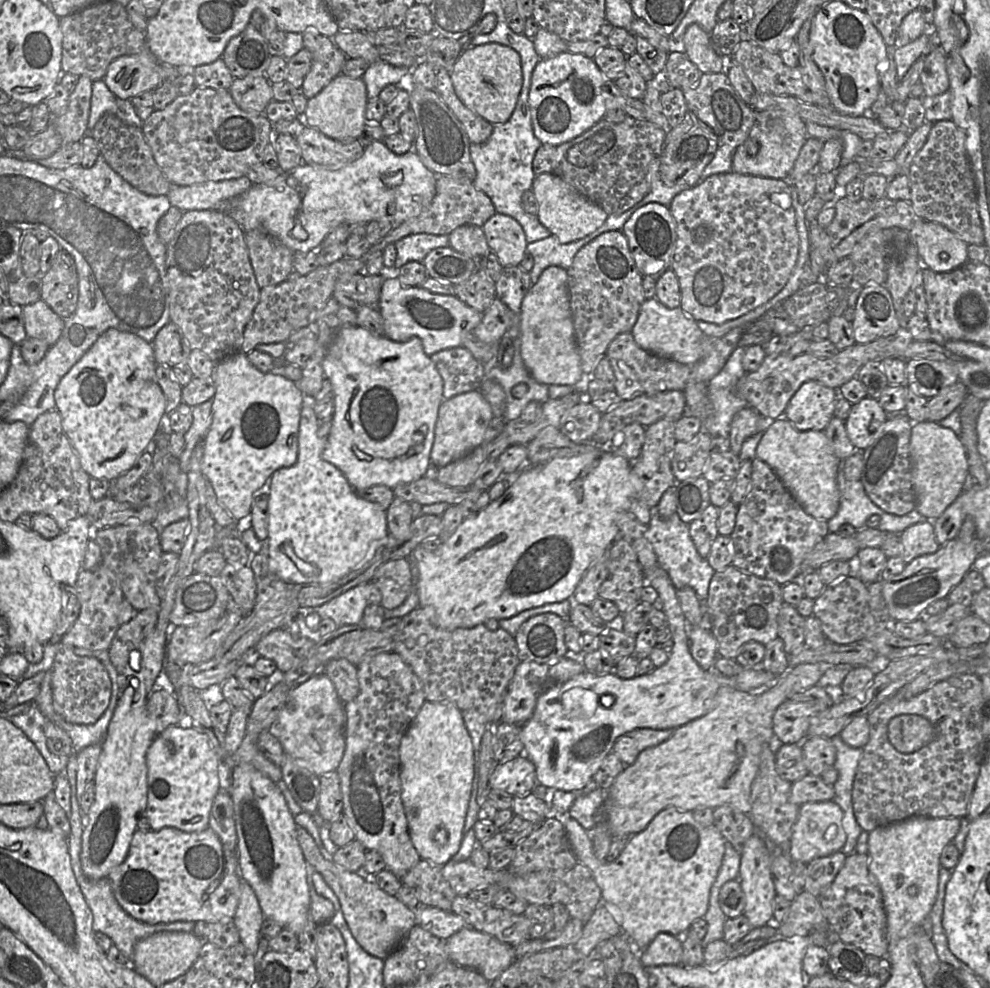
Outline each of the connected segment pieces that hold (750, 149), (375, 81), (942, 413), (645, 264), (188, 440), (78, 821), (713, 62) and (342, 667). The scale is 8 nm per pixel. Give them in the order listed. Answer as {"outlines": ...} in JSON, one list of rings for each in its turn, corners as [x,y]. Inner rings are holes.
{"outlines":[[[[784,110],[756,111],[755,123],[748,139],[734,151],[733,171],[742,175],[786,181],[808,138],[805,121],[799,116]]],[[[381,59],[370,64],[362,76],[367,90],[368,100],[379,97],[380,92],[387,85],[402,86],[405,81],[403,77],[413,68],[397,67]]],[[[958,380],[953,385],[942,389],[936,396],[928,399],[926,421],[939,422],[959,409],[967,396],[967,388]]],[[[650,202],[638,208],[626,221],[623,229],[636,267],[643,277],[657,280],[671,269],[677,241],[676,222],[669,207]]],[[[212,400],[192,407],[193,421],[190,429],[184,434],[185,446],[179,457],[180,468],[186,474],[193,450],[203,440],[211,425]]],[[[76,790],[76,796],[71,795],[71,814],[68,817],[68,819],[71,825],[71,833],[67,838],[67,843],[68,843],[69,853],[70,853],[70,858],[71,858],[71,865],[72,865],[72,869],[76,877],[76,880],[85,897],[85,900],[93,913],[93,931],[94,932],[101,932],[101,933],[106,934],[108,937],[110,937],[111,940],[113,941],[113,944],[124,954],[125,957],[127,957],[130,961],[132,961],[132,957],[134,954],[134,947],[136,943],[152,934],[163,932],[163,931],[175,931],[175,932],[192,932],[193,931],[195,922],[192,922],[192,921],[175,921],[172,923],[159,923],[159,924],[152,925],[152,924],[147,924],[139,920],[136,920],[135,918],[130,916],[117,902],[108,877],[94,880],[94,879],[88,878],[83,872],[82,863],[81,863],[81,852],[82,852],[82,836],[84,832],[84,826],[82,823],[82,817],[81,817],[81,807],[77,800],[77,790]]],[[[691,24],[683,36],[683,52],[703,73],[727,74],[726,59],[715,50],[710,35],[698,24]]],[[[345,658],[329,660],[322,668],[323,673],[333,682],[339,698],[350,702],[359,693],[357,666]]]]}

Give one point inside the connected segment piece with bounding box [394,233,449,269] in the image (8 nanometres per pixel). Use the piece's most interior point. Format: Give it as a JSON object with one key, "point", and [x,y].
{"point":[414,247]}

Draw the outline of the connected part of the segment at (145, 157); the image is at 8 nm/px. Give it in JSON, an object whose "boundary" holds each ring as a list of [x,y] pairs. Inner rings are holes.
{"boundary":[[[106,113],[96,123],[90,134],[98,144],[100,154],[126,182],[146,195],[167,195],[171,183],[157,165],[142,128],[128,125],[116,115]]]}

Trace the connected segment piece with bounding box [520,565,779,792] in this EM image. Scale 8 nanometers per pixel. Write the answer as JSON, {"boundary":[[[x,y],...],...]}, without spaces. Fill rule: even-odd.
{"boundary":[[[656,565],[654,568],[645,570],[644,577],[646,584],[657,591],[659,596],[657,605],[668,620],[667,627],[671,631],[673,641],[669,659],[648,674],[631,679],[622,679],[615,673],[596,675],[585,670],[566,682],[555,684],[538,696],[533,715],[520,726],[521,741],[524,745],[523,753],[535,765],[537,783],[549,789],[571,792],[582,790],[600,768],[604,758],[612,752],[614,742],[619,736],[640,728],[675,730],[712,710],[715,707],[715,695],[722,686],[748,693],[758,693],[774,686],[779,679],[762,667],[744,668],[732,677],[723,676],[715,670],[702,669],[690,653],[688,623],[681,609],[677,590],[667,572]],[[603,695],[612,696],[611,706],[606,707],[600,703],[600,697]]]}

